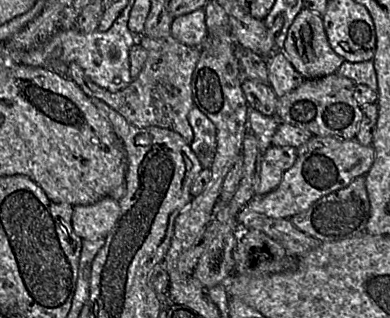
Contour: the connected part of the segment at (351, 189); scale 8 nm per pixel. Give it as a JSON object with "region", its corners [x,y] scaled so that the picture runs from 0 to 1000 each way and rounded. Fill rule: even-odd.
{"region":[[[921,553],[887,588],[833,613],[795,654],[764,670],[744,692],[769,726],[813,752],[821,764],[833,764],[936,733],[946,679],[949,638],[936,582],[936,553]]]}

